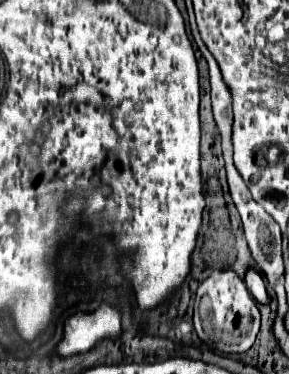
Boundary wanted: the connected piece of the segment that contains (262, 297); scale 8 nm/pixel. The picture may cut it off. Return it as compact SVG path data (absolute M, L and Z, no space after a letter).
M250 269L250 271L246 273L246 287L248 287L248 291L252 293L252 297L256 299L256 303L260 303L260 305L270 305L270 295L268 295L268 291L266 291L266 283L264 283L264 279L262 279L262 275L260 275L258 271Z

